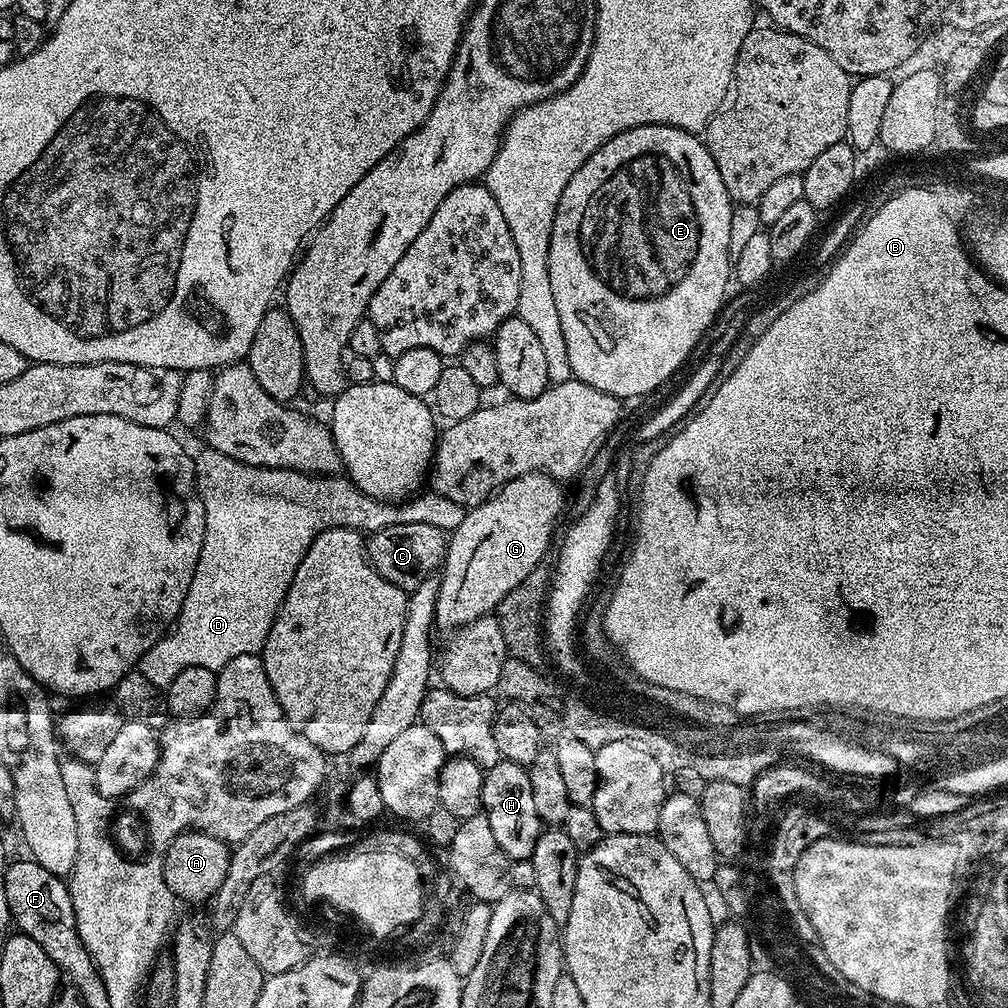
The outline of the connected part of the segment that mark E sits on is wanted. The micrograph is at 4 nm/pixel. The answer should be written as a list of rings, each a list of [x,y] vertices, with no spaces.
[[[643,124],[631,128],[610,138],[610,142],[594,150],[594,154],[582,162],[574,178],[566,182],[566,190],[562,190],[562,198],[554,214],[548,255],[554,306],[558,306],[558,319],[562,322],[562,334],[566,338],[566,355],[570,357],[570,370],[575,379],[586,382],[586,386],[594,386],[594,390],[602,390],[628,402],[631,396],[644,396],[662,387],[684,363],[689,363],[694,346],[698,346],[702,334],[717,323],[716,315],[728,292],[728,280],[730,284],[734,276],[734,261],[730,256],[730,218],[733,209],[734,201],[728,196],[722,174],[718,174],[718,166],[714,166],[714,158],[710,158],[710,150],[706,150],[703,139],[681,128],[671,128],[668,124]]]

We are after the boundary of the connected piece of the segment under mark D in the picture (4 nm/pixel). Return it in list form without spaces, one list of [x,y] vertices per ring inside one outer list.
[[[207,446],[201,448],[200,453],[195,453],[194,463],[196,465],[196,494],[200,497],[200,505],[206,518],[206,530],[204,531],[204,541],[198,558],[198,566],[194,570],[194,578],[190,578],[190,590],[186,590],[186,598],[182,602],[182,610],[177,614],[176,622],[172,625],[170,634],[165,634],[157,644],[150,646],[150,650],[146,650],[146,654],[142,654],[138,665],[142,678],[146,678],[146,682],[150,682],[153,689],[156,690],[168,689],[170,682],[174,682],[174,678],[178,678],[178,674],[182,674],[182,670],[186,670],[186,666],[206,666],[206,670],[218,674],[226,666],[226,662],[234,662],[234,658],[242,658],[242,654],[254,656],[263,653],[264,643],[270,634],[272,623],[276,621],[278,610],[294,582],[296,568],[302,562],[304,555],[310,550],[314,538],[318,538],[318,534],[322,534],[328,528],[355,528],[361,534],[371,534],[378,530],[386,530],[386,526],[394,526],[395,524],[426,522],[426,526],[438,526],[438,530],[450,534],[462,523],[462,518],[466,511],[464,505],[456,504],[450,498],[431,490],[421,491],[409,499],[399,501],[399,503],[390,500],[379,500],[370,494],[366,494],[357,484],[352,483],[351,480],[340,474],[334,476],[311,476],[309,472],[299,472],[289,468],[253,468],[249,464],[238,462],[226,454],[215,452],[213,448]]]

